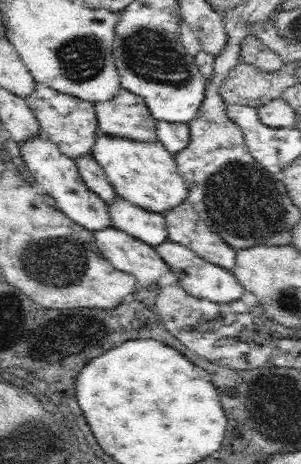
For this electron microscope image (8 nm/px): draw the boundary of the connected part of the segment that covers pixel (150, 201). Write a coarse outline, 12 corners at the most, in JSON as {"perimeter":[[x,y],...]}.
{"perimeter":[[95,138],[116,195],[163,213],[188,196],[158,139]]}

